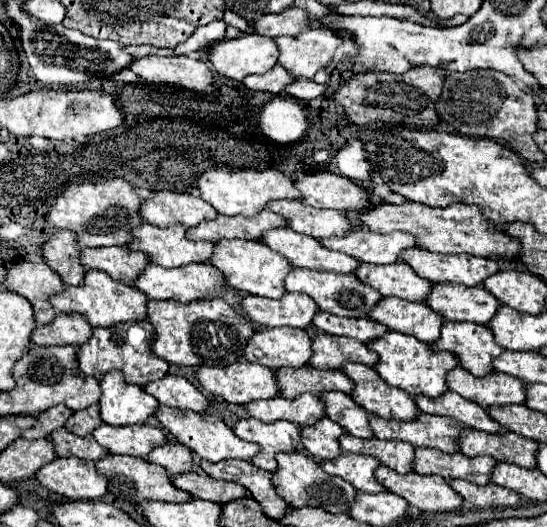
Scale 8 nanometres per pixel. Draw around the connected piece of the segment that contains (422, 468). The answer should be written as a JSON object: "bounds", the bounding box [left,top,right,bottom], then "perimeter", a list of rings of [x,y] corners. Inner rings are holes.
{"bounds":[412,449,496,485],"perimeter":[[[414,449],[412,469],[420,475],[440,475],[444,479],[464,479],[476,485],[486,485],[496,461],[492,457],[466,457],[460,453],[442,453],[436,449]]]}

